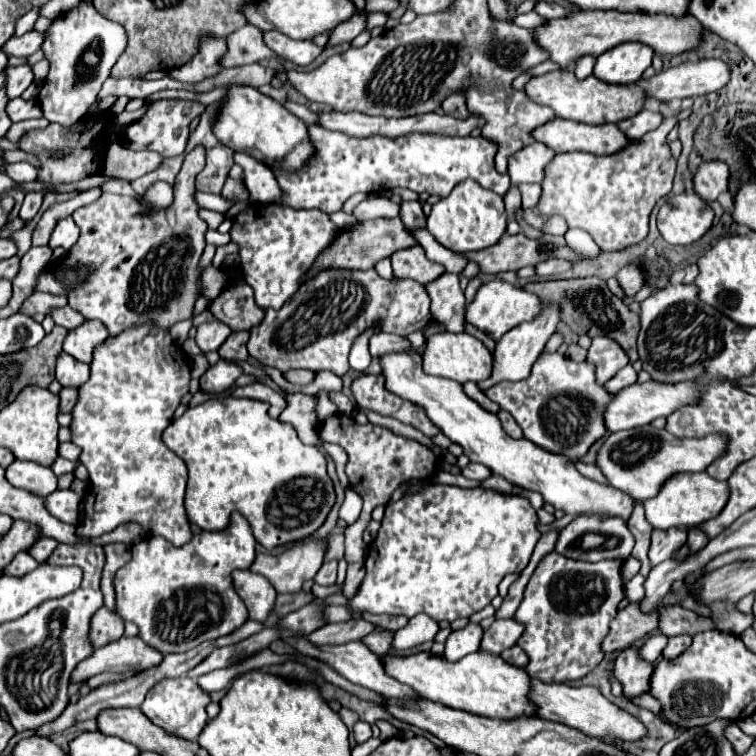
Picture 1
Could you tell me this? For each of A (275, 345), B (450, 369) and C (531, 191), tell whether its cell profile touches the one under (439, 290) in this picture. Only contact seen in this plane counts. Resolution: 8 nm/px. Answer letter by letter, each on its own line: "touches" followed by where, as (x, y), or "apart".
A: touches (429, 303)
B: touches (454, 332)
C: apart

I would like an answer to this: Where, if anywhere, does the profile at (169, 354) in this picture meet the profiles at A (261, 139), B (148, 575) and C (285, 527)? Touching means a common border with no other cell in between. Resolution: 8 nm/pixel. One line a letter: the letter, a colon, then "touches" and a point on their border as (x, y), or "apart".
A: apart
B: touches (168, 540)
C: touches (185, 466)

